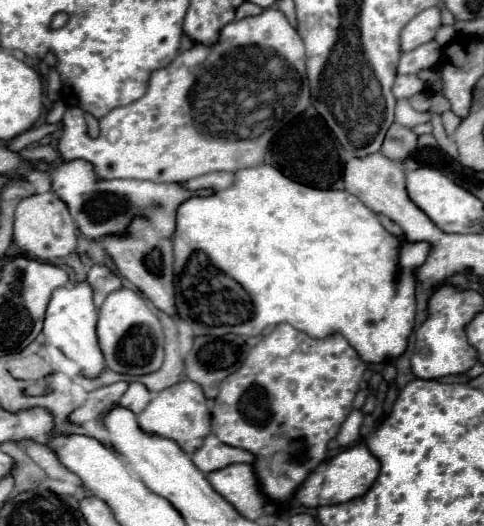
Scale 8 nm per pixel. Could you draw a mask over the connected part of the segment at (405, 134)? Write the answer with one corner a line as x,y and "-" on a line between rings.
394,123
388,129
388,135
382,145
382,153
394,161
406,161
410,153
416,149
416,145
418,145
418,135
412,129

